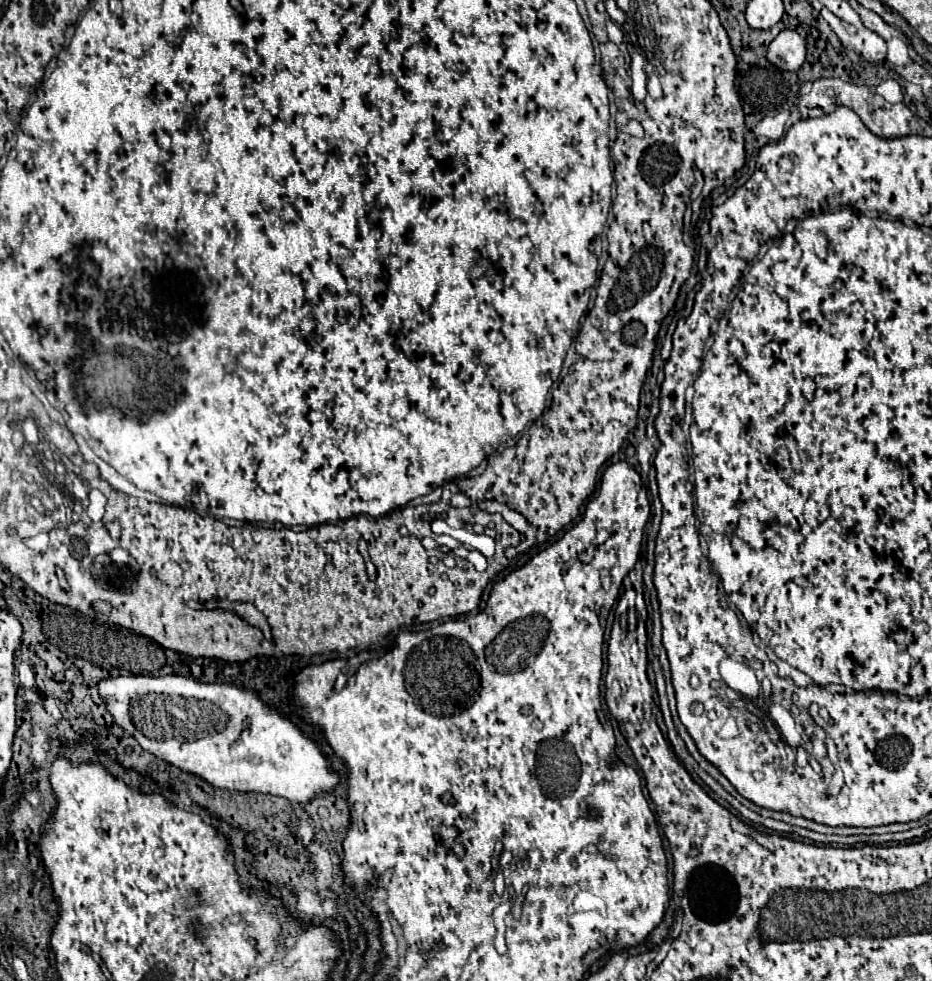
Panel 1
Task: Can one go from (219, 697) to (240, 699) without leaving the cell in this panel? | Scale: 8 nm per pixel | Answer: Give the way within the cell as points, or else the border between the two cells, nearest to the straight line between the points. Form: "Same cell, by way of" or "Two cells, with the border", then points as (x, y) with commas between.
Same cell, by way of (229, 694)

